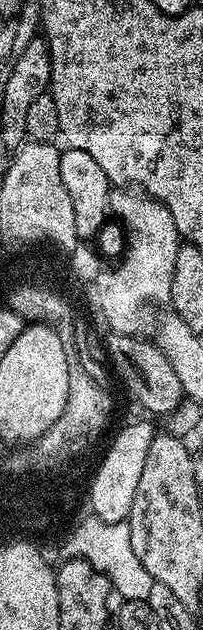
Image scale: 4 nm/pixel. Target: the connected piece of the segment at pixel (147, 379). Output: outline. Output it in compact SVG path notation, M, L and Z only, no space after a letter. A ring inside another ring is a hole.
M107 334L106 355L114 366L116 374L122 378L124 386L130 390L130 395L146 411L154 415L169 417L184 401L182 386L172 370L172 361L164 357L157 342L145 343L145 338L135 335Z

